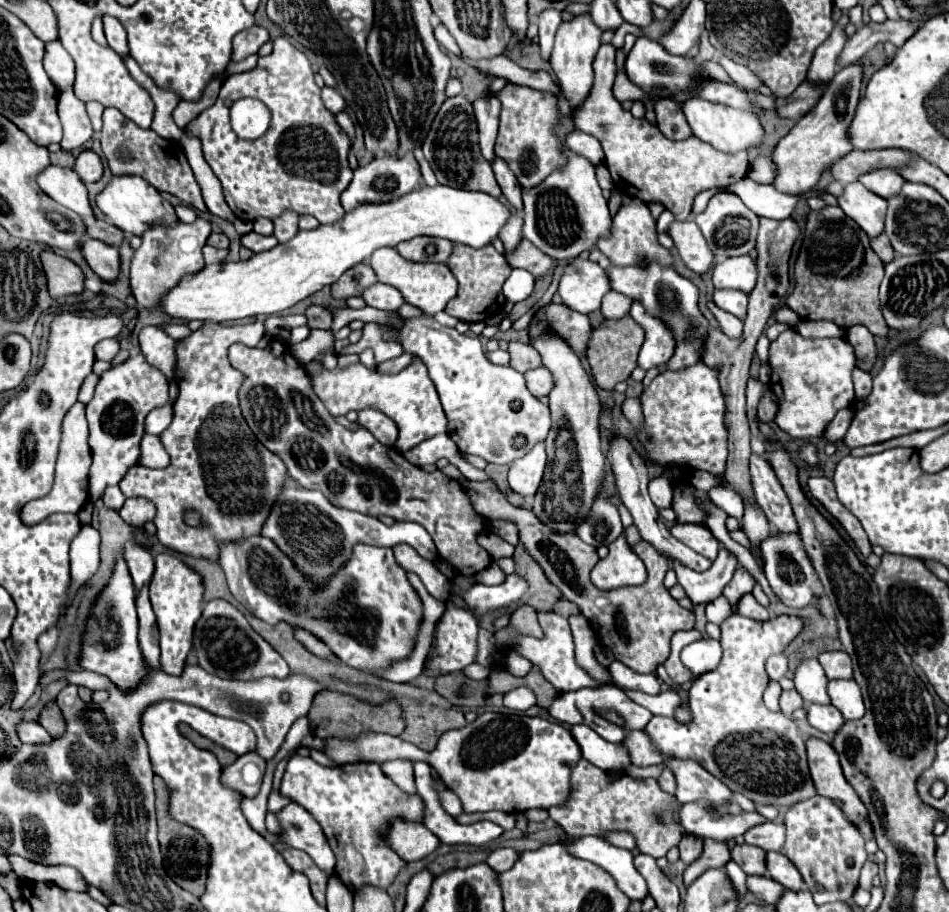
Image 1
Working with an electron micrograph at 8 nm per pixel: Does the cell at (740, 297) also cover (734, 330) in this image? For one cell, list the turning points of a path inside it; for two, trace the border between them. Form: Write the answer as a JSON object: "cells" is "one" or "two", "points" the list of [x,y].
{"cells":"two","points":[[712,299],[721,310],[725,310],[725,312],[729,312],[729,314],[733,314],[733,316],[743,321]]}

